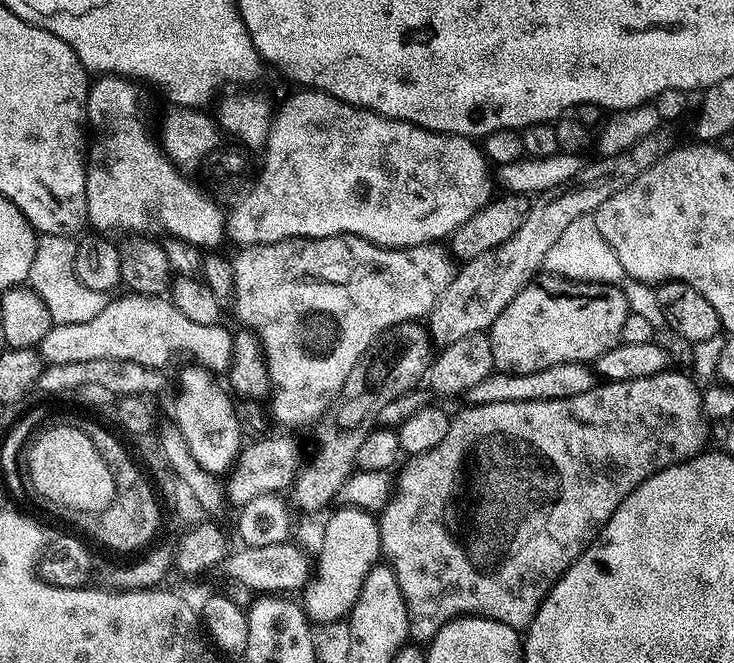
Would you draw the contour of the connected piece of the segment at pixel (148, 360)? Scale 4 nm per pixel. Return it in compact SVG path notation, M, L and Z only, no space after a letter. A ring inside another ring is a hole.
M125 294L121 300L109 299L108 304L102 310L102 314L90 318L90 322L74 322L73 324L53 324L52 328L42 338L38 345L38 351L48 364L86 362L90 359L120 359L133 360L140 363L146 369L163 369L164 363L171 356L179 352L189 352L196 356L195 360L199 365L207 368L214 374L224 374L232 362L232 332L224 329L223 323L199 324L190 322L182 310L172 303L171 299L163 295L135 295Z

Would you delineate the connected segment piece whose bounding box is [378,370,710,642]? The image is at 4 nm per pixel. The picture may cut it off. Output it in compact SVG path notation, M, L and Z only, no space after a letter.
M669 370L659 372L650 378L634 378L626 382L601 383L578 398L554 398L553 400L530 400L528 402L490 402L464 406L457 416L448 421L446 438L430 450L417 456L408 456L399 469L400 477L394 480L394 491L388 497L387 504L379 513L380 555L387 567L398 578L402 598L408 611L408 634L413 641L430 642L446 626L446 622L460 616L484 616L488 620L497 620L517 630L526 630L538 614L540 603L548 597L550 589L560 581L560 575L570 567L578 557L600 535L608 524L609 518L622 506L622 502L646 478L655 472L666 470L675 464L693 460L705 451L708 440L709 421L704 414L704 398L701 389L696 389L697 381L691 375L683 376L680 372Z

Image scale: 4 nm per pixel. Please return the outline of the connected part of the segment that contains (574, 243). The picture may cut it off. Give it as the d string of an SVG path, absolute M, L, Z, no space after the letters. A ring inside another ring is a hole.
M595 215L579 216L558 234L558 242L550 246L544 259L544 268L553 276L563 276L566 280L578 280L585 284L615 284L622 294L626 294L628 311L638 314L650 321L654 330L665 327L662 318L662 306L658 306L656 288L651 284L644 284L641 280L629 280L622 270L622 262L618 262L618 254L610 250L610 242L598 234Z

